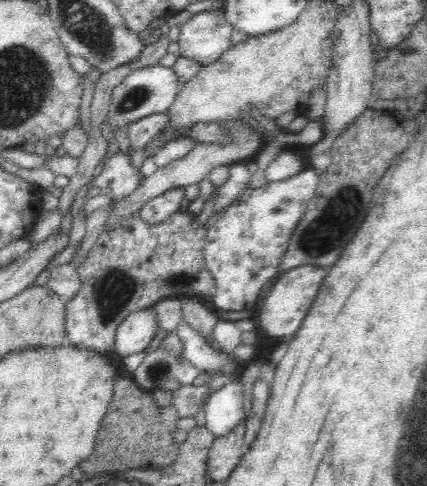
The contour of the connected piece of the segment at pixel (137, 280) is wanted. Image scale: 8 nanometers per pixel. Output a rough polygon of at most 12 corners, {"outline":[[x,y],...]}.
{"outline":[[178,209],[98,237],[66,302],[70,346],[164,298],[211,298],[209,227]]}

